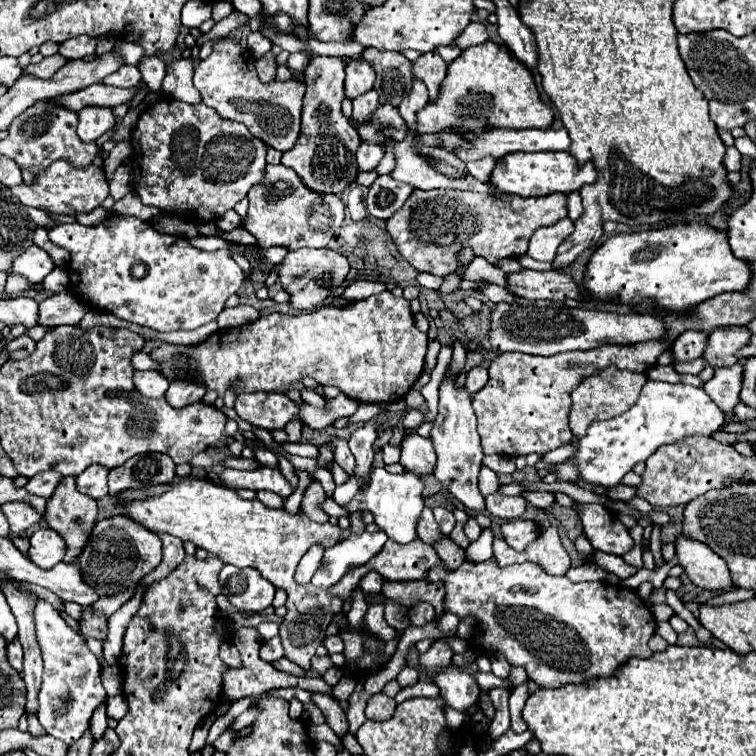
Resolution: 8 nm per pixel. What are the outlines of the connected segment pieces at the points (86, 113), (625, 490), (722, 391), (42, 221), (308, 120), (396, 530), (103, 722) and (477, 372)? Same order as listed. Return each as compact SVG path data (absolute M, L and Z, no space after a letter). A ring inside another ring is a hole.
M87 106L79 110L79 128L77 134L83 142L99 140L109 128L115 126L115 116L111 108Z
M619 484L619 486L611 488L607 496L613 498L613 500L631 500L631 498L635 498L635 488L625 486L625 484Z
M735 364L729 368L717 368L715 376L703 386L711 400L721 408L725 416L725 424L733 424L735 420L735 406L739 404L741 392L741 374L743 366Z
M28 207L27 210L31 220L38 226L50 230L57 225L43 210L33 207Z
M313 56L305 68L305 100L301 112L301 134L297 144L283 152L281 164L293 168L303 182L315 192L343 192L357 176L355 152L361 144L357 130L341 112L341 100L345 98L345 58Z
M373 468L373 472L371 472L371 486L369 486L369 490L365 492L365 494L355 494L355 498L345 506L349 512L355 512L355 510L351 510L351 506L367 506L367 510L369 512L373 512L375 514L375 524L379 526L379 528L383 528L387 534L389 534L389 538L391 540L395 540L395 542L399 542L399 544L407 544L407 542L411 542L413 538L417 538L417 532L415 532L415 522L419 520L419 516L421 516L421 510L423 510L423 506L425 506L425 502L423 502L423 488L425 488L425 480L423 480L423 476L419 476L419 474L415 474L415 472L401 472L401 474L389 474L385 468Z
M101 704L95 712L93 712L93 718L91 718L91 732L93 732L93 736L95 736L95 740L105 732L105 728L107 728L107 714L105 714L105 706Z
M475 366L475 368L471 368L471 370L467 372L467 384L465 384L465 388L467 388L467 392L471 392L471 396L473 396L473 394L477 394L477 392L487 384L487 380L489 380L487 368L485 368L485 366Z

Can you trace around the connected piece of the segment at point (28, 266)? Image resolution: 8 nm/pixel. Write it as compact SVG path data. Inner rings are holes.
M33 244L31 248L27 248L27 252L19 254L13 260L11 272L25 276L31 284L39 284L53 268L55 268L55 264L51 262L49 254L43 248Z

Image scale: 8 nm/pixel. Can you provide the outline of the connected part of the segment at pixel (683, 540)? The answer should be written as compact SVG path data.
M679 534L675 538L675 550L677 562L683 566L685 574L695 586L705 590L725 590L733 586L725 560L711 552L707 544Z

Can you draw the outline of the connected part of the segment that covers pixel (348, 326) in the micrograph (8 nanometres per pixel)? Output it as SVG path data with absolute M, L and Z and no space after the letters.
M391 290L369 296L365 300L349 302L345 306L319 306L311 312L281 314L271 312L259 316L255 322L217 330L201 344L161 344L151 352L151 358L159 362L159 372L167 380L195 380L203 384L207 392L217 392L219 398L233 390L235 394L245 392L277 392L291 386L299 386L303 378L315 378L321 386L335 386L357 402L397 402L401 400L423 370L427 352L427 334L419 332L413 320L411 302L403 296L393 296Z

